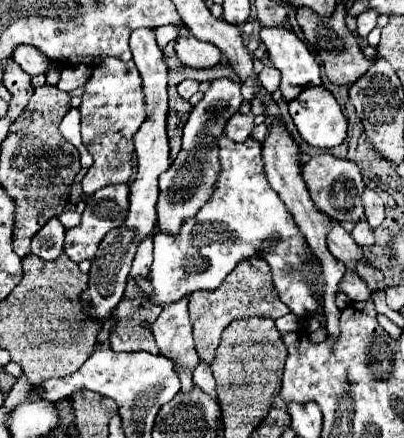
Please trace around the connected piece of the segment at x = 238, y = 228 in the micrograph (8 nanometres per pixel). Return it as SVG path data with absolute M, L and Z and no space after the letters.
M220 137L218 147L220 175L210 199L194 217L182 223L178 235L154 235L154 261L148 277L152 283L152 293L148 295L150 303L168 305L198 289L212 291L226 279L236 263L248 257L262 257L272 267L274 287L292 313L298 317L314 313L314 309L320 309L322 305L314 301L310 281L298 273L298 269L310 261L310 253L306 253L308 243L292 219L292 213L266 181L262 169L262 143L250 137L242 143Z

